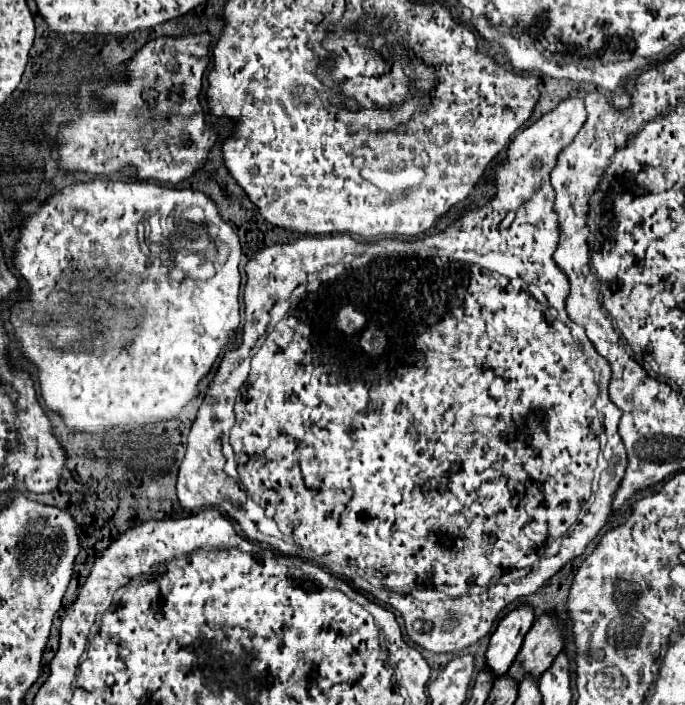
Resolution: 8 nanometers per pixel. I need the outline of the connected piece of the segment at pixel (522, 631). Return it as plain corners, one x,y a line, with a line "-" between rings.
520,606
498,622
486,650
486,666
490,668
494,678
500,678
508,672
532,622
534,610
530,606

